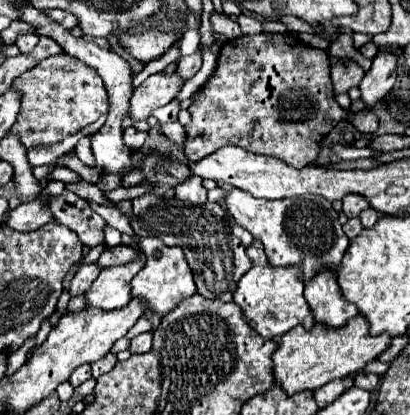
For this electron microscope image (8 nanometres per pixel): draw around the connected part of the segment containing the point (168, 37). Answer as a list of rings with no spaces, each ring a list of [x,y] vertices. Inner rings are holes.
[[[150,29],[142,35],[120,35],[120,41],[128,51],[140,61],[152,61],[162,57],[176,41],[174,33],[162,33],[160,29]]]

